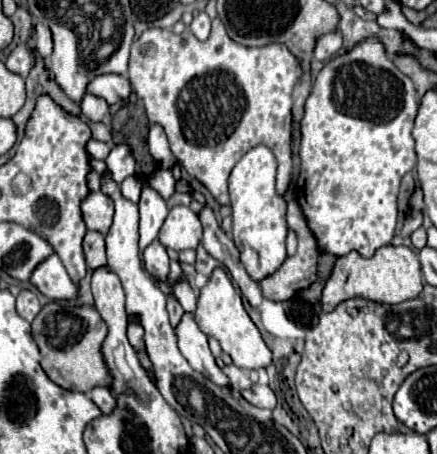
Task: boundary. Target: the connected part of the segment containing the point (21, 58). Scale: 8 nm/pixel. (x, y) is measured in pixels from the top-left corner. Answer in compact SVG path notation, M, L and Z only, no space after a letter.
M17 44L9 58L7 58L7 68L15 74L19 74L22 78L26 79L31 70L31 53L27 44Z

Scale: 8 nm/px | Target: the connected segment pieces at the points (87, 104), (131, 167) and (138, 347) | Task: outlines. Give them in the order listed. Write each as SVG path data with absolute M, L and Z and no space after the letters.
M85 94L81 100L81 110L91 122L107 122L109 118L109 104L103 98Z
M115 144L109 156L105 158L105 164L111 170L111 176L117 184L121 184L127 176L133 176L135 172L135 158L131 154L131 148L127 148L127 144Z
M129 316L129 324L127 324L127 338L129 338L129 344L135 348L137 356L139 356L139 362L141 366L145 368L147 376L151 378L151 382L155 384L155 372L151 368L151 360L147 360L147 354L145 354L145 342L143 342L143 326L139 324L139 316Z

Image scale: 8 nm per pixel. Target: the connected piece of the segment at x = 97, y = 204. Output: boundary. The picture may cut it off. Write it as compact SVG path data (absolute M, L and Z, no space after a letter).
M89 192L83 198L81 214L87 230L97 230L101 234L109 232L111 220L113 220L113 204L111 198L103 192Z

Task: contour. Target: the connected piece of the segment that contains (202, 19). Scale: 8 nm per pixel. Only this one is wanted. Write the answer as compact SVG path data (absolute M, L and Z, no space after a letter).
M199 12L193 22L191 22L191 32L199 38L199 40L207 40L209 36L209 30L211 30L211 18L207 16L207 12Z

